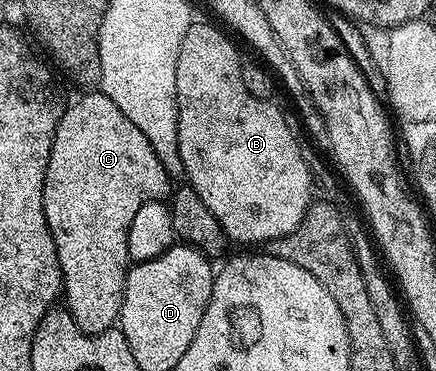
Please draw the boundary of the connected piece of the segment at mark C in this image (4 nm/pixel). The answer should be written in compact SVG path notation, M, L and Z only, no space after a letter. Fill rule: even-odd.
M96 91L84 95L86 97L79 98L73 106L70 104L59 119L55 139L51 143L51 159L47 163L43 211L59 255L64 308L69 310L81 330L94 334L118 324L125 280L131 268L127 245L131 221L145 203L164 202L170 196L171 178L163 163L159 163L155 151L151 151L151 143L147 143L143 131L139 131L139 127L135 127L135 123L131 123L115 103L111 103L111 99Z

